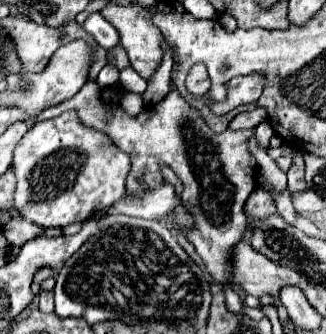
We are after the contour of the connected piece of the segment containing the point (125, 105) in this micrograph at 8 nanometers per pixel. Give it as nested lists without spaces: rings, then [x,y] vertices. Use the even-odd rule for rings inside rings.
[[[127,92],[127,94],[121,98],[121,108],[123,108],[129,116],[141,114],[141,110],[143,110],[143,98],[141,98],[141,94]]]

